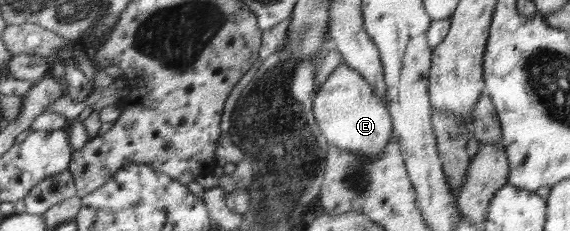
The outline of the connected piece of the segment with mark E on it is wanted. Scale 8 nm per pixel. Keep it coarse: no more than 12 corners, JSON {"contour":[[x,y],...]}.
{"contour":[[345,61],[315,92],[330,146],[385,153],[391,113]]}

